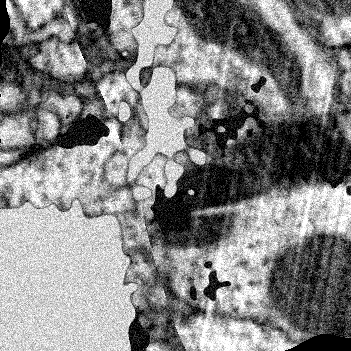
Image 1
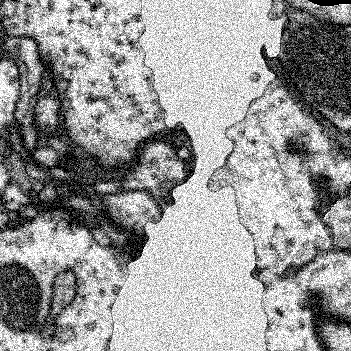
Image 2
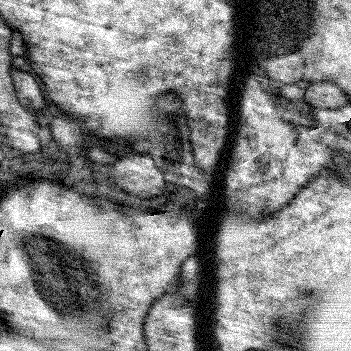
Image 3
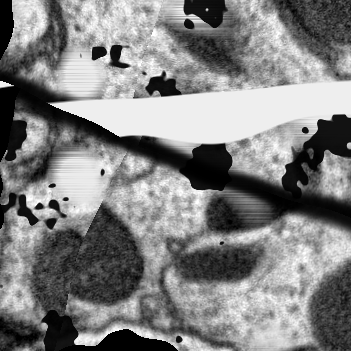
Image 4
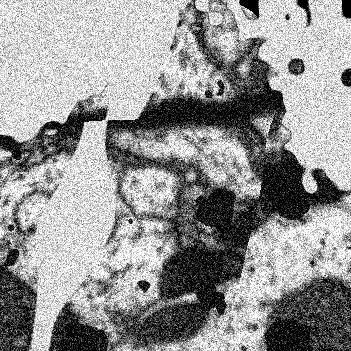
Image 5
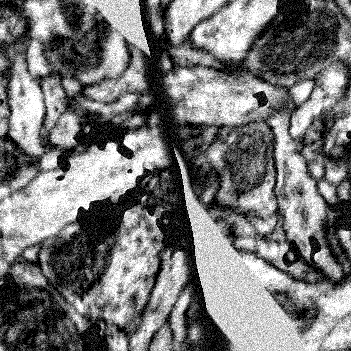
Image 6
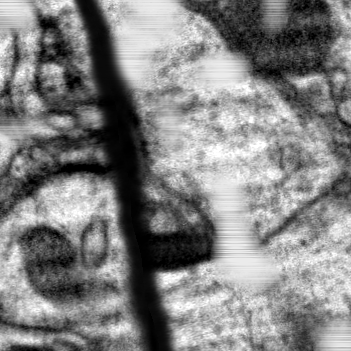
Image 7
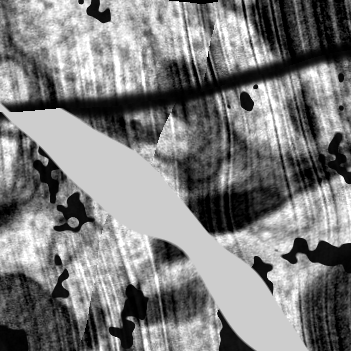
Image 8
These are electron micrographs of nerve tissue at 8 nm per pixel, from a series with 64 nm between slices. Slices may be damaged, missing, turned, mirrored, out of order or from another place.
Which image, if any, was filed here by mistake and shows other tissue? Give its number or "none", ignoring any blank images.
6

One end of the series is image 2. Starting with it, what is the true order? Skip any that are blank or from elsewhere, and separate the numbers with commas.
2, 7, 3, 8, 4, 5, 1

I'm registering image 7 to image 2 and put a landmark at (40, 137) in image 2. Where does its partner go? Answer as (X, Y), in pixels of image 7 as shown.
(43, 102)

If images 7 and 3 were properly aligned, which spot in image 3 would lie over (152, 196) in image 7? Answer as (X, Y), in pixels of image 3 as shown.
(195, 190)

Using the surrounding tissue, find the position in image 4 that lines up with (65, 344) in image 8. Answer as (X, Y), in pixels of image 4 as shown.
(116, 265)

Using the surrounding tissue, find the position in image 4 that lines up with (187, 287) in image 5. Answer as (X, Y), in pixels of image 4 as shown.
(239, 228)

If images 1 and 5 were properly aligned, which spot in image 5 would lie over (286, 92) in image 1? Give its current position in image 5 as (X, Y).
(256, 165)

